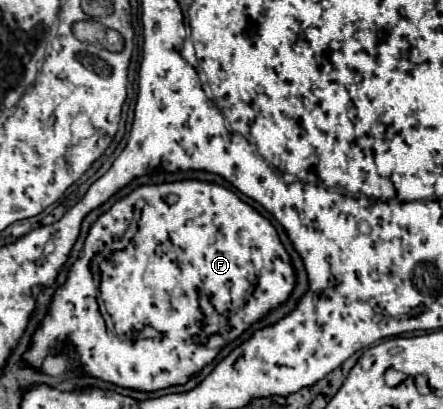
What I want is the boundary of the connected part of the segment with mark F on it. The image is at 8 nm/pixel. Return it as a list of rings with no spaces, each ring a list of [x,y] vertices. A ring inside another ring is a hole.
[[[200,180],[140,186],[118,200],[92,224],[84,244],[84,256],[74,262],[66,284],[58,288],[50,304],[50,314],[34,332],[32,346],[24,358],[28,364],[36,366],[36,362],[44,360],[50,344],[70,336],[70,344],[82,354],[80,362],[84,364],[84,370],[100,380],[144,392],[184,384],[218,354],[216,350],[204,348],[202,340],[198,340],[204,328],[204,314],[198,304],[200,292],[206,292],[218,310],[230,312],[230,340],[238,338],[250,324],[290,296],[294,288],[294,270],[286,250],[278,244],[280,240],[274,226],[224,186]],[[128,228],[136,228],[130,244],[104,258],[96,274],[92,270],[92,260],[96,260],[110,244],[122,240]],[[146,326],[158,334],[142,334]]]

